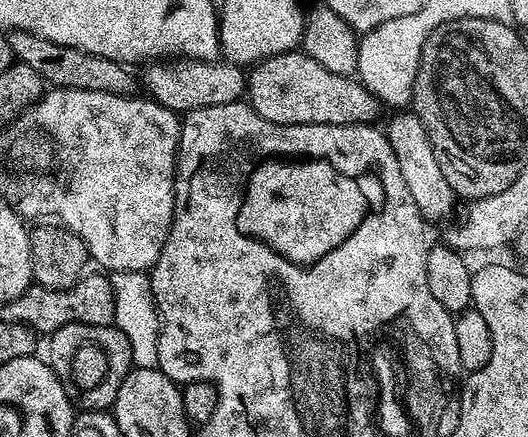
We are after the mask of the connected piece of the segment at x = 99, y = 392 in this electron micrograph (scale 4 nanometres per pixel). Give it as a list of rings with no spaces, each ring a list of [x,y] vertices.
[[[78,322],[63,324],[63,328],[59,328],[53,334],[48,335],[47,342],[49,342],[47,361],[62,380],[68,379],[68,374],[73,370],[73,361],[76,360],[77,353],[84,346],[98,346],[105,353],[105,362],[109,367],[106,368],[101,383],[98,386],[91,387],[90,390],[81,390],[75,394],[76,401],[78,403],[81,401],[80,405],[85,408],[97,408],[102,404],[111,404],[119,392],[119,384],[123,384],[123,380],[128,376],[129,371],[134,369],[131,344],[127,340],[127,336],[123,336],[123,332],[117,329],[116,325],[88,326]]]

